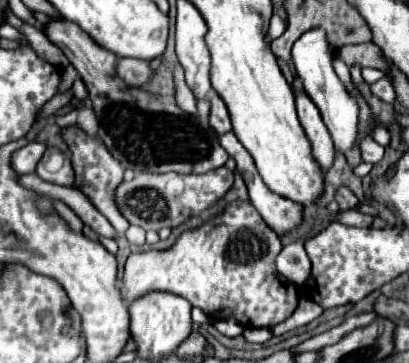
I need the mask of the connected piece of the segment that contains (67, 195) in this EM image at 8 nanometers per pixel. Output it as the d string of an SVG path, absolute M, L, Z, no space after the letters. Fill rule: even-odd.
M24 174L20 180L24 180L24 186L28 186L28 188L36 188L42 194L48 194L52 198L58 198L58 200L66 202L80 216L80 220L84 224L88 224L94 232L98 232L102 236L108 236L108 238L116 238L118 236L118 232L108 224L108 220L94 208L94 204L80 190L44 182L36 174Z

